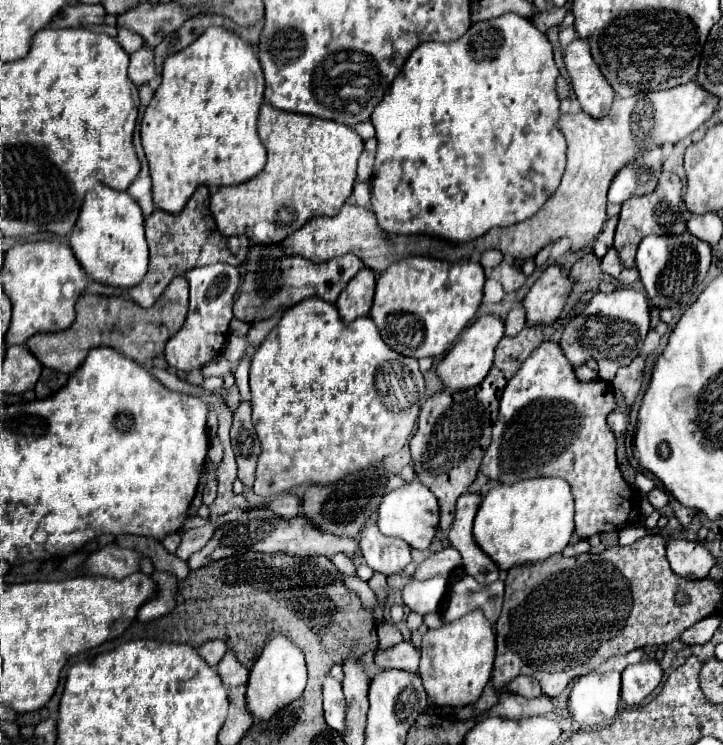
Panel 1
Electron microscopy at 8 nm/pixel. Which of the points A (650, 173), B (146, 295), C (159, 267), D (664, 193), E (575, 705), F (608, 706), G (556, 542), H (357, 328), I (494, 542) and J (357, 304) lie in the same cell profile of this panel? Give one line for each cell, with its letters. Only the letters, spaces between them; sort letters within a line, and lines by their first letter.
A
B C
D
E F
G I
H
J

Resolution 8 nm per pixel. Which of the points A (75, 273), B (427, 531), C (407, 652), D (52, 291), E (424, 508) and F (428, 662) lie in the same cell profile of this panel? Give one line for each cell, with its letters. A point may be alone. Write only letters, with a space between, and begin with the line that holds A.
A D
B E
C
F

